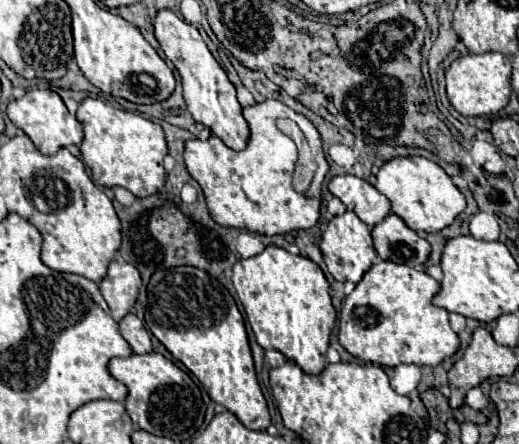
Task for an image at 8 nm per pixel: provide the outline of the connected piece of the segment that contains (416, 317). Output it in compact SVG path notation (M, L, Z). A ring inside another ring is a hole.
M393 261L375 263L357 283L353 293L347 295L343 301L343 309L339 317L339 343L353 357L381 367L397 367L399 363L413 363L419 367L439 365L443 359L455 355L459 349L459 337L449 327L449 313L431 303L439 289L441 285L425 271L417 271L407 265L397 265Z

